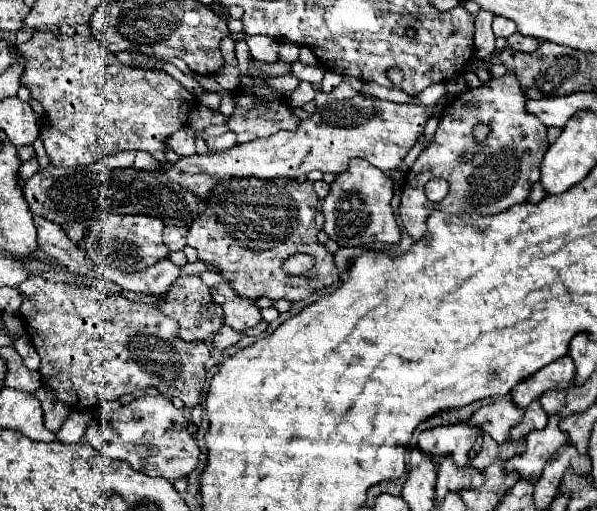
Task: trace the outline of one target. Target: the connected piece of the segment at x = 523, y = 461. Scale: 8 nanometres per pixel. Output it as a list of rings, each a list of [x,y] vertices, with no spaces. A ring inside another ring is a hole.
[[[551,415],[549,423],[543,431],[531,431],[527,435],[525,453],[507,461],[505,471],[519,471],[521,479],[535,483],[545,467],[545,463],[559,451],[559,447],[567,445],[567,435],[559,429],[559,417]]]

